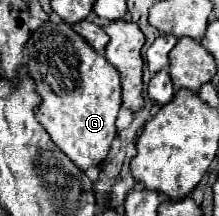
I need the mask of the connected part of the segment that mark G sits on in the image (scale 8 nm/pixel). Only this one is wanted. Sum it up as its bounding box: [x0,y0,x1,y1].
[27,22,121,170]

